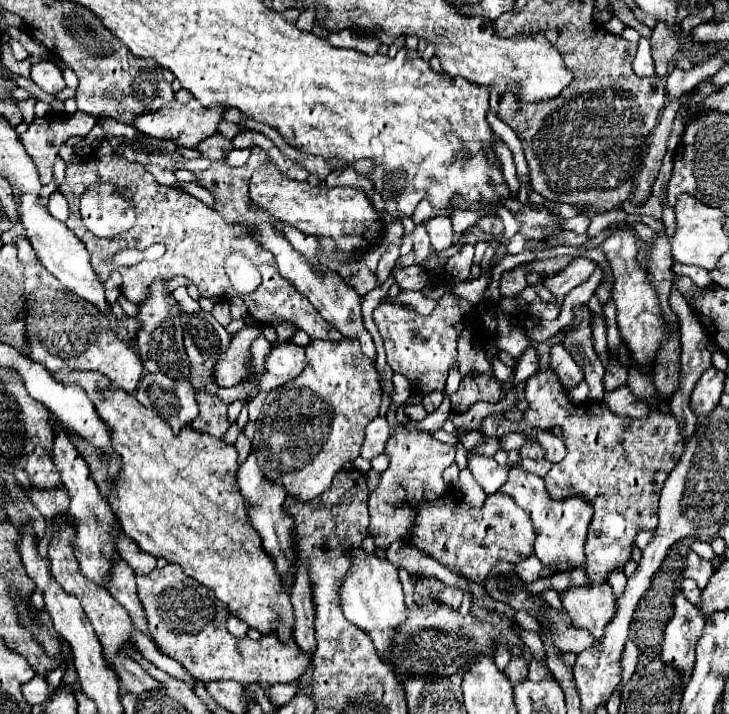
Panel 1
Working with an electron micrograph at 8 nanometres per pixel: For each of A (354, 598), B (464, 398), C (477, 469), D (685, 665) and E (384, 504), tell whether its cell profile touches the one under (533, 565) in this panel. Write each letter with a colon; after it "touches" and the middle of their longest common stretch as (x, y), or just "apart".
A: apart
B: apart
C: apart
D: apart
E: touches (523, 559)

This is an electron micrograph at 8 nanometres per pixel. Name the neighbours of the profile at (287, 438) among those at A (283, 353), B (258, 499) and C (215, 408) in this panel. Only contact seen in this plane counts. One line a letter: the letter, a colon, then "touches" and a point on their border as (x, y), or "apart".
A: touches (296, 376)
B: touches (264, 474)
C: apart

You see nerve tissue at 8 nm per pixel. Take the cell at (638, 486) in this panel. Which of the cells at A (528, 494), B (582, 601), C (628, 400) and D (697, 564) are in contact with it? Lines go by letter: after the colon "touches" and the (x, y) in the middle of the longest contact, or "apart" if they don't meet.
A: touches (568, 498)
B: touches (597, 583)
C: touches (623, 416)
D: apart

